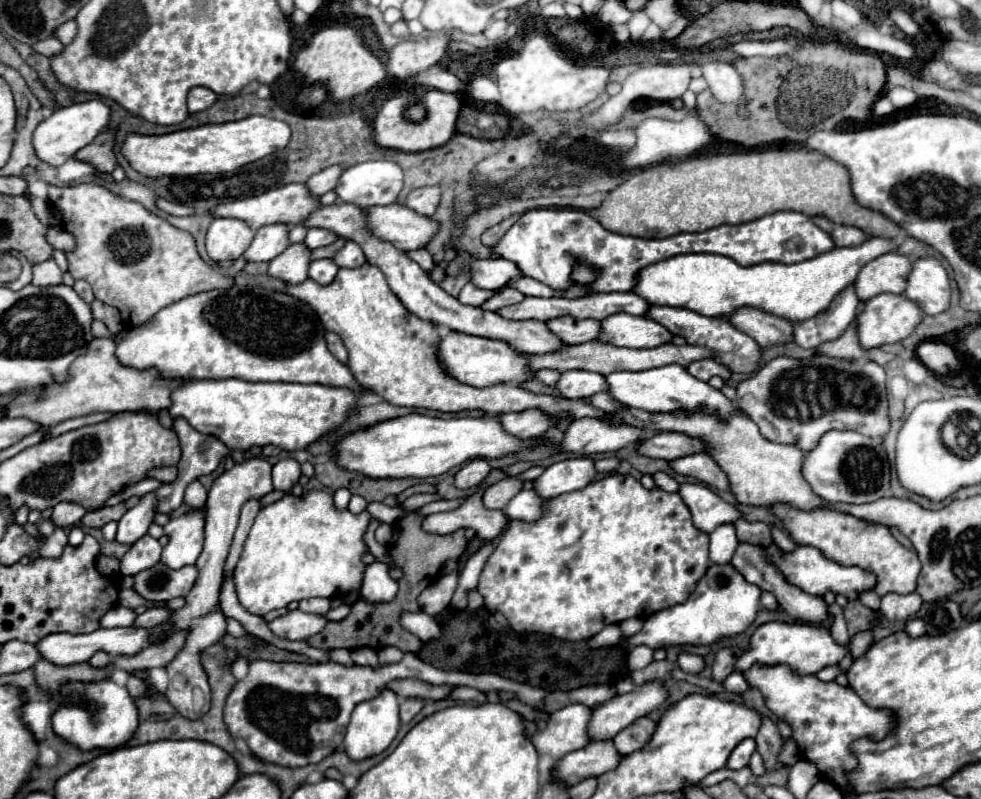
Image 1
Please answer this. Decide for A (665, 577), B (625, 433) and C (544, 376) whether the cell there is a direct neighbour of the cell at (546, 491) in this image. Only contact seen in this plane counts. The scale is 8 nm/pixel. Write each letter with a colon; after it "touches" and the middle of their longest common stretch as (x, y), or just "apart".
A: touches (570, 491)
B: touches (580, 456)
C: apart

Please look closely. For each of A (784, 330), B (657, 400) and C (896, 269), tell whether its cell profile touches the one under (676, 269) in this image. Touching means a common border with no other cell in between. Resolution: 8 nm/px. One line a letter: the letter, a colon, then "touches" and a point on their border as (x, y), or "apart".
A: touches (763, 311)
B: apart
C: touches (869, 261)

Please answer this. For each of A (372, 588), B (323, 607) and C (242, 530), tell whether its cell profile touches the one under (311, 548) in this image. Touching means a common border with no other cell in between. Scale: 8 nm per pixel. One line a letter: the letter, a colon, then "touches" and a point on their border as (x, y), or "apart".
A: touches (362, 576)
B: touches (310, 596)
C: touches (244, 540)

